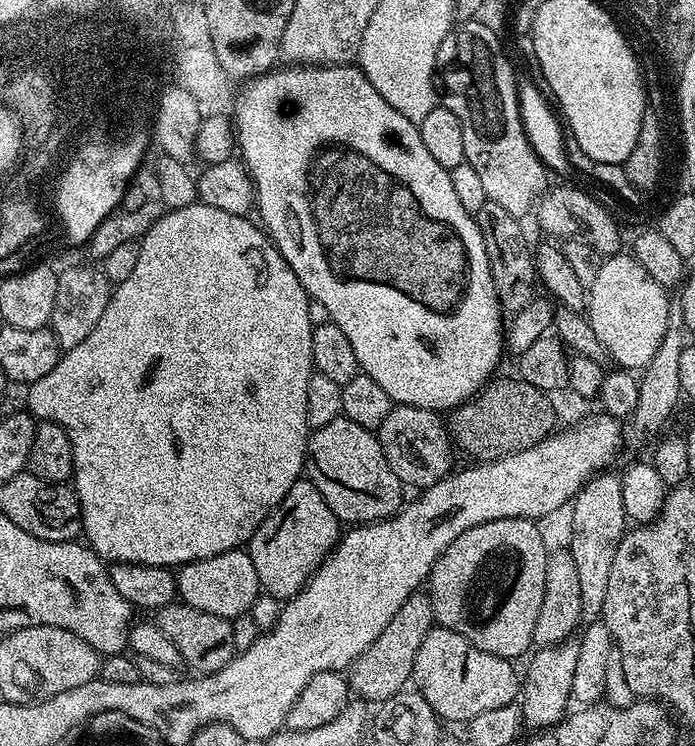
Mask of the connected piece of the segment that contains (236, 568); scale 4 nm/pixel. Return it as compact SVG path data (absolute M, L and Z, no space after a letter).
M235 548L226 554L214 554L214 558L202 558L198 562L179 565L176 572L176 590L183 603L194 606L194 610L206 610L206 614L218 614L227 620L235 620L238 616L247 616L253 611L252 603L262 589L258 582L258 570L254 570L254 562L250 562L244 548Z

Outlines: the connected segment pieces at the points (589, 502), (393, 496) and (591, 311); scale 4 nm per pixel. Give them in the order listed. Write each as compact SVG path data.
M605 470L592 477L580 493L571 501L572 545L570 551L578 569L578 583L582 589L581 621L601 619L600 611L606 602L606 586L610 579L610 565L618 542L622 542L626 531L626 517L622 506L622 482L612 470Z
M342 414L334 422L326 422L326 426L315 429L309 435L306 476L314 486L318 486L322 498L326 498L326 506L330 506L336 517L348 526L389 519L397 515L405 503L406 485L400 481L398 474L394 474L394 470L390 470L390 462L386 462L386 454L382 454L379 439L369 429L358 426L358 422L350 422Z
M617 254L607 257L601 263L598 270L598 278L594 278L591 289L588 292L588 303L586 305L587 320L594 328L594 332L601 340L605 353L617 360L619 367L624 370L642 370L654 358L662 338L666 334L668 325L668 306L670 303L669 293L638 262L631 254Z

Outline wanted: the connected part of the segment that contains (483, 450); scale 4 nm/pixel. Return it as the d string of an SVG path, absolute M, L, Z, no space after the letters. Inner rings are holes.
M493 379L471 400L451 409L446 420L448 435L459 451L461 448L466 455L473 456L473 461L501 460L518 450L530 450L530 446L538 446L538 442L552 435L557 427L552 400L549 393L538 390L538 386L530 386L525 380Z

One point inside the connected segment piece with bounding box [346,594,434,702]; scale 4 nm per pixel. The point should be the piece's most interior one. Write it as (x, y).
(382, 669)

